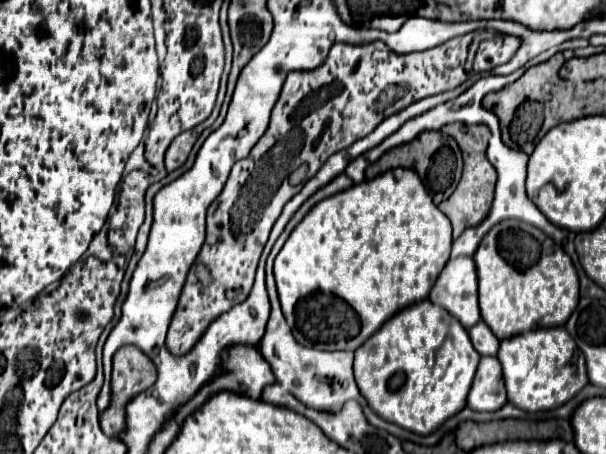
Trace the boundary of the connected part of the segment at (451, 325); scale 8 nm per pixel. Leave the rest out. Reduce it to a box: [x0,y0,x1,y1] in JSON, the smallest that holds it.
[353,299,481,437]

